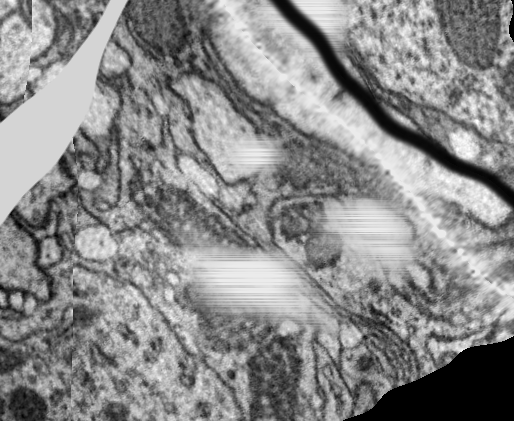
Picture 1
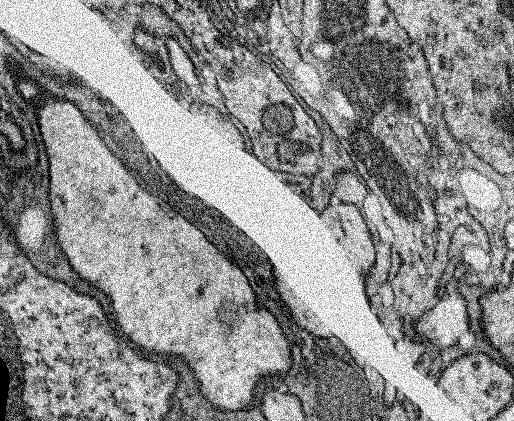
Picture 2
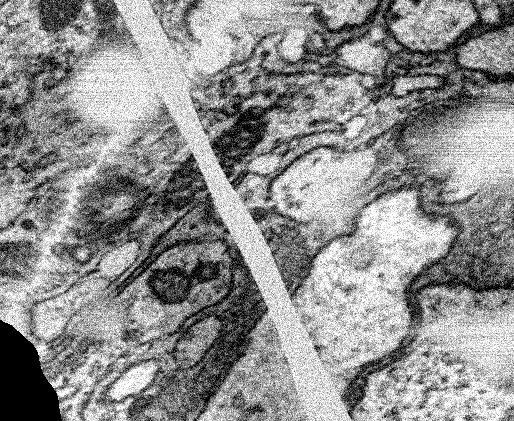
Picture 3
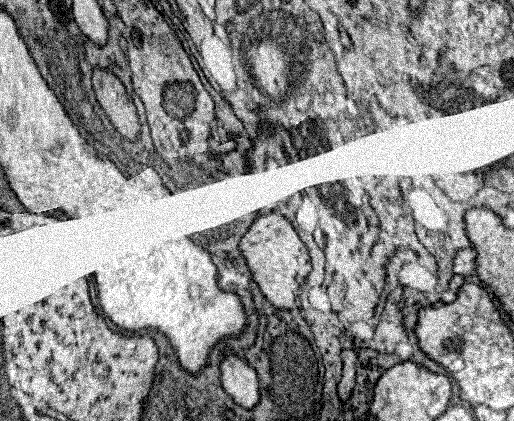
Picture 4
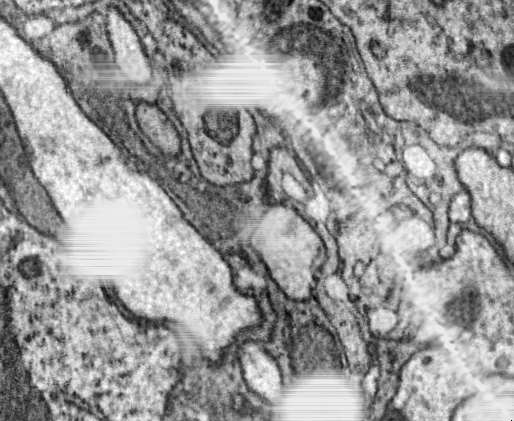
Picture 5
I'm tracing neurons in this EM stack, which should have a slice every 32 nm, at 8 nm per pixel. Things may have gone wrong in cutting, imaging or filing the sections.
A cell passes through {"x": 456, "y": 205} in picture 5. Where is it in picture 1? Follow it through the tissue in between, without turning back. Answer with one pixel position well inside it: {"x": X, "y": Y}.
{"x": 49, "y": 253}

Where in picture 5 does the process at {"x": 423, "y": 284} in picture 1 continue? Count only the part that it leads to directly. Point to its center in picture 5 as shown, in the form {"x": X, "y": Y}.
{"x": 130, "y": 58}

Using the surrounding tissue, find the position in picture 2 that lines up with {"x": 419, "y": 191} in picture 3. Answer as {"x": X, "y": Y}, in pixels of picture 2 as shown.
{"x": 279, "y": 366}

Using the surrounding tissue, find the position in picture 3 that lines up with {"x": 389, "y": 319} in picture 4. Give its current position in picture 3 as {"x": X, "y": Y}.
{"x": 351, "y": 61}

